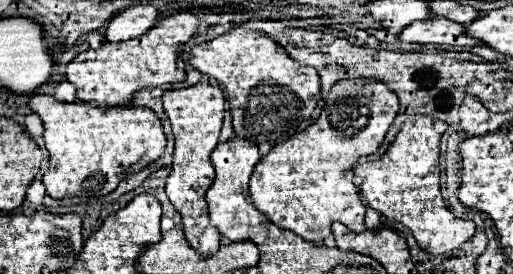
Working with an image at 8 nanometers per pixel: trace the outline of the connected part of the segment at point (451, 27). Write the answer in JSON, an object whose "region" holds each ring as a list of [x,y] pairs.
{"region":[[[429,17],[425,21],[415,21],[407,25],[397,37],[403,43],[437,43],[437,45],[455,45],[455,47],[475,47],[481,41],[475,41],[463,33],[461,23],[453,23],[445,17]]]}

